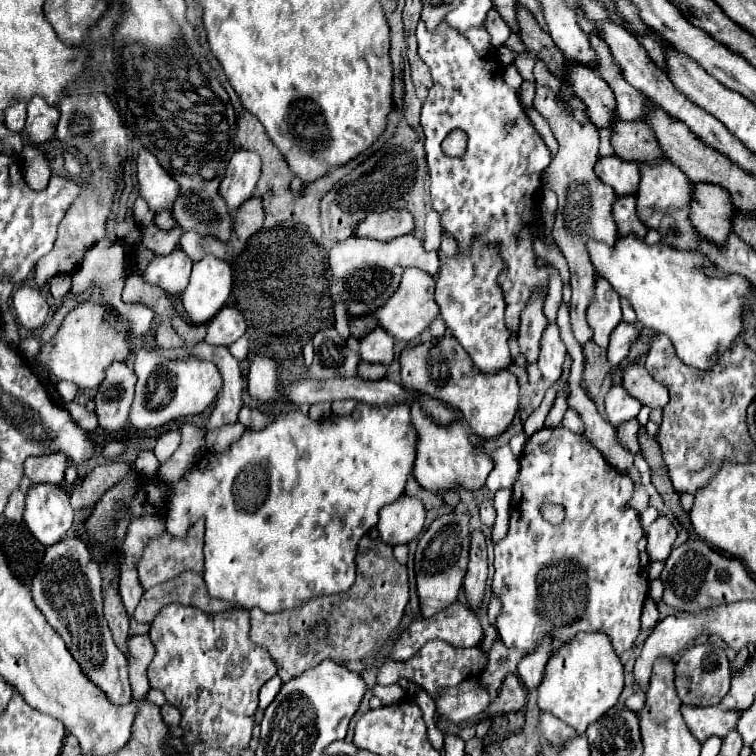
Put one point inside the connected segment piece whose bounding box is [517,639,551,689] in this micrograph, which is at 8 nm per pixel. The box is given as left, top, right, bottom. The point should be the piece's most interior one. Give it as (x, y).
(531, 668)

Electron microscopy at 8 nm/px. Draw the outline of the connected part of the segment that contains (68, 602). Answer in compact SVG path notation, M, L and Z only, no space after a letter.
M75 535L47 547L39 571L31 579L31 591L35 605L43 611L51 627L63 637L71 655L79 661L87 677L105 691L113 703L129 703L133 697L127 677L127 657L113 643L111 631L103 617L101 595L101 571L91 559L91 553Z

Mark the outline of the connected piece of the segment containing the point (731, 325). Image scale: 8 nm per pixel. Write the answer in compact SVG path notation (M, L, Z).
M635 235L617 239L615 247L593 241L587 249L597 275L603 275L621 297L631 301L643 327L671 337L685 365L711 371L719 355L745 333L741 317L755 291L749 279L721 275L709 259L695 251L677 251L663 243L647 245Z

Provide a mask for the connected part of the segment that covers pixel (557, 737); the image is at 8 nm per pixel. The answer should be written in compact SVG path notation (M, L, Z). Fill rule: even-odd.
M540 712L538 729L543 739L551 745L559 745L571 737L577 737L577 733L567 723L547 712Z

